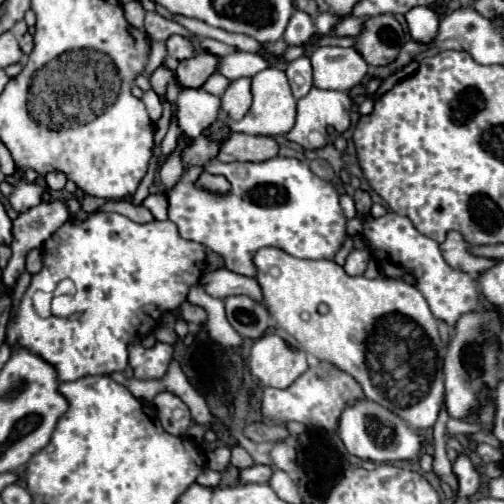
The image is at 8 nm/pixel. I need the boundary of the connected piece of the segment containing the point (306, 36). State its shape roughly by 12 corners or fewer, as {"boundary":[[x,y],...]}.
{"boundary":[[296,10],[286,26],[284,42],[290,46],[308,42],[314,22]]}

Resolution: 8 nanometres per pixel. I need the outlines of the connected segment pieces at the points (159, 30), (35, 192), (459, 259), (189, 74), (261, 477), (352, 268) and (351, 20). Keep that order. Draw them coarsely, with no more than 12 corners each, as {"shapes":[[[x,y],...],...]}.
{"shapes":[[[146,12],[144,28],[152,42],[188,34],[180,24]],[[20,182],[8,196],[16,212],[40,204],[42,186]],[[458,232],[440,244],[448,266],[480,274],[494,264],[470,254],[470,244]],[[200,50],[180,60],[184,88],[200,88],[220,66],[220,56]],[[254,464],[240,472],[240,482],[268,482],[274,468]],[[352,250],[344,264],[350,276],[364,274],[370,252]],[[344,18],[332,36],[356,36],[364,26],[364,18]]]}

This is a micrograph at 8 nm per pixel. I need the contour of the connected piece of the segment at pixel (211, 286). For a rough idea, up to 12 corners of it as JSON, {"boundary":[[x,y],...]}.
{"boundary":[[226,268],[206,272],[200,280],[212,298],[246,294],[262,302],[254,278]]}

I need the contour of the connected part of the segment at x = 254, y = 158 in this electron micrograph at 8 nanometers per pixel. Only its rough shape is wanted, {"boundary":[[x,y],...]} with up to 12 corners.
{"boundary":[[232,132],[220,162],[266,162],[278,156],[268,136]]}

